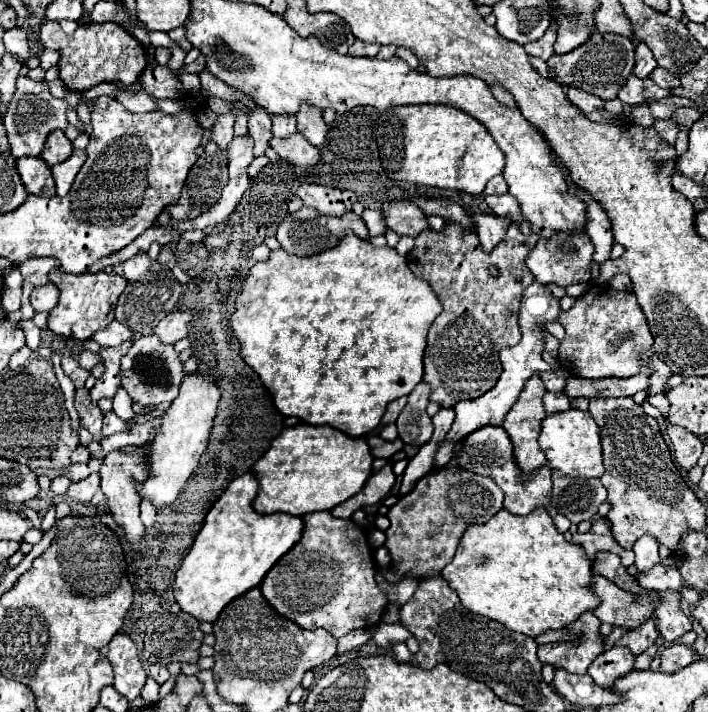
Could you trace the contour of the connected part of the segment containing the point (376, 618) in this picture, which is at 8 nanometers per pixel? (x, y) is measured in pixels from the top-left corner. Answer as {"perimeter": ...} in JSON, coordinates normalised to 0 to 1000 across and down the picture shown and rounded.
{"perimeter":[[[466,719],[432,722],[429,736],[432,739],[427,758],[410,775],[404,775],[370,815],[367,823],[370,837],[381,846],[381,851],[393,862],[418,874],[424,882],[446,885],[449,879],[463,879],[475,896],[483,896],[503,882],[534,879],[548,843],[528,815],[531,792],[525,784],[525,770],[517,756],[517,744],[500,736],[497,730],[475,730]]]}

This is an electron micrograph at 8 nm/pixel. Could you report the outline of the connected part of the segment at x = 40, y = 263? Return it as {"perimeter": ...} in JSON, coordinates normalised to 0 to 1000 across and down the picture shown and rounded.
{"perimeter":[[[42,362],[28,371],[28,382],[34,393],[45,396],[48,402],[62,402],[68,399],[68,385],[73,376],[79,376],[85,368],[79,362]]]}

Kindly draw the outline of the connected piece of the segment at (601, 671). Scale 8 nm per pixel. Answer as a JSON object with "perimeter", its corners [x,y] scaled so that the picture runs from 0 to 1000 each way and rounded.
{"perimeter":[[[864,907],[862,913],[842,921],[842,927],[833,933],[831,947],[839,952],[839,958],[850,966],[862,966],[864,955],[887,947],[895,935],[895,921],[881,907]]]}

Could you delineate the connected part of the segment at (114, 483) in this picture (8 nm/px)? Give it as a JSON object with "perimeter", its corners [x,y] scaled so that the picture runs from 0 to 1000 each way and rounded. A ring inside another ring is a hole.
{"perimeter":[[[198,626],[189,638],[172,638],[169,632],[161,632],[147,640],[147,657],[141,660],[141,688],[153,702],[158,730],[175,744],[178,758],[186,770],[195,770],[203,756],[203,739],[198,733],[198,697],[189,685],[189,674],[206,674],[206,626]]]}

